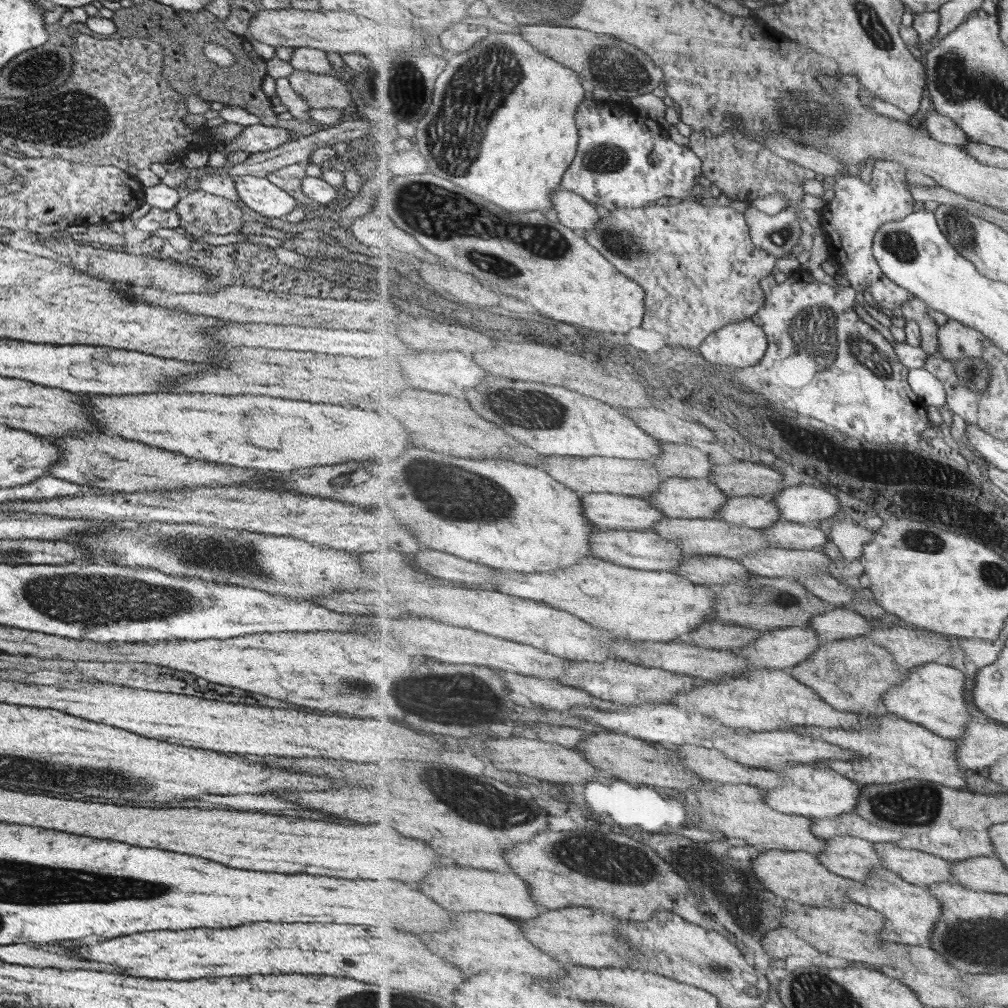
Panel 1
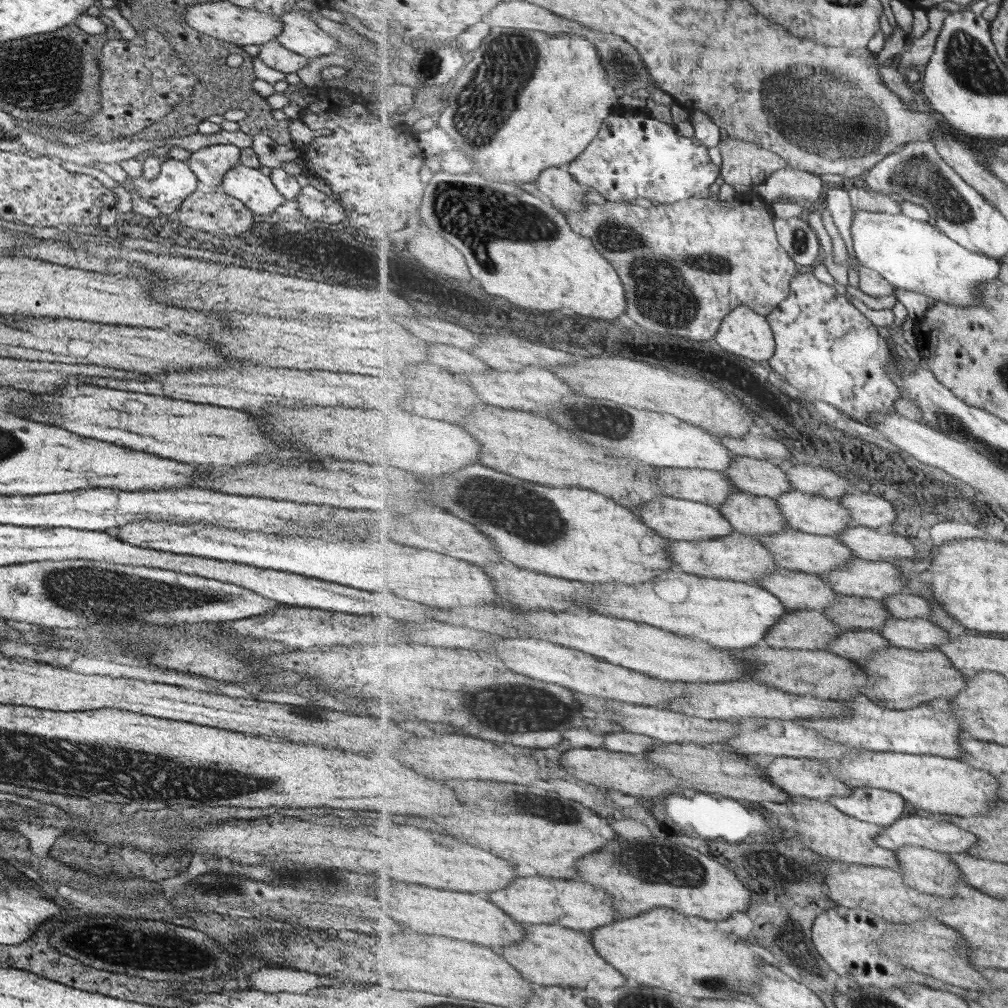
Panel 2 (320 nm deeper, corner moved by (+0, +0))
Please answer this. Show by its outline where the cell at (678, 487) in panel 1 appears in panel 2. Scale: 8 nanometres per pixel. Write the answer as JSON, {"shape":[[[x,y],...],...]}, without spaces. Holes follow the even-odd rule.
{"shape":[[[738,491],[718,508],[744,535],[774,534],[791,528],[777,500],[768,496]]]}

